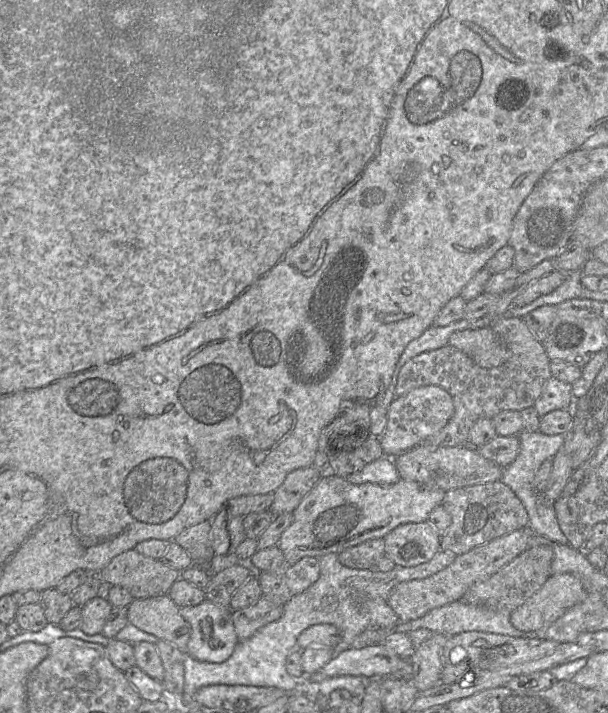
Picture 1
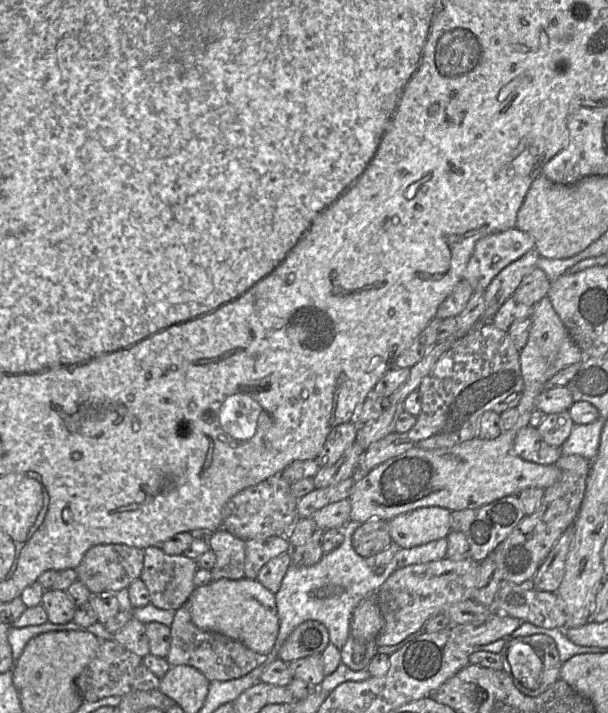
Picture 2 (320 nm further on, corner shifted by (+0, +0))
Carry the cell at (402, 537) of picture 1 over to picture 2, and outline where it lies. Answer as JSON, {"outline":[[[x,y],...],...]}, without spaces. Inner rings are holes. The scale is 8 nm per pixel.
{"outline":[[[439,506],[420,507],[388,522],[392,543],[412,548],[447,537],[451,531],[451,511]]]}

